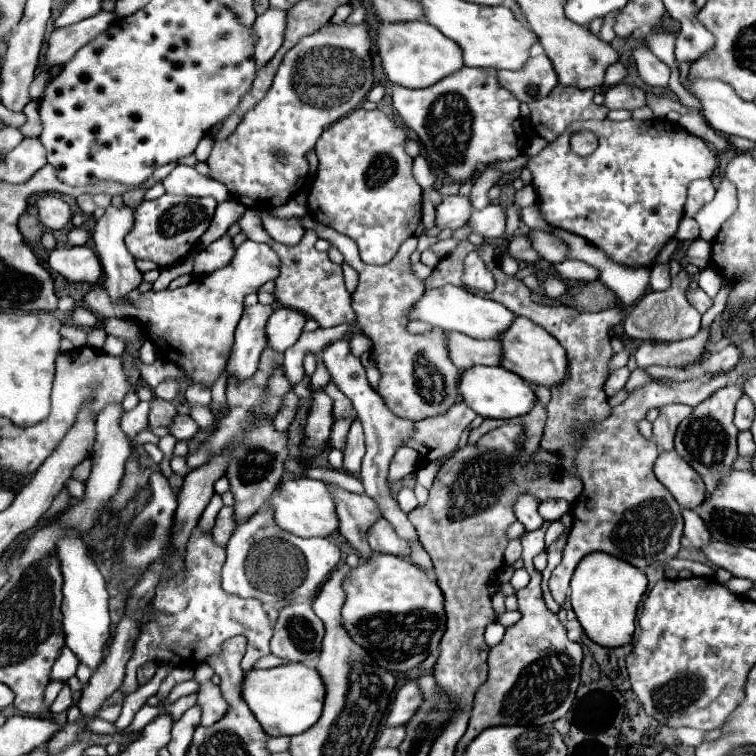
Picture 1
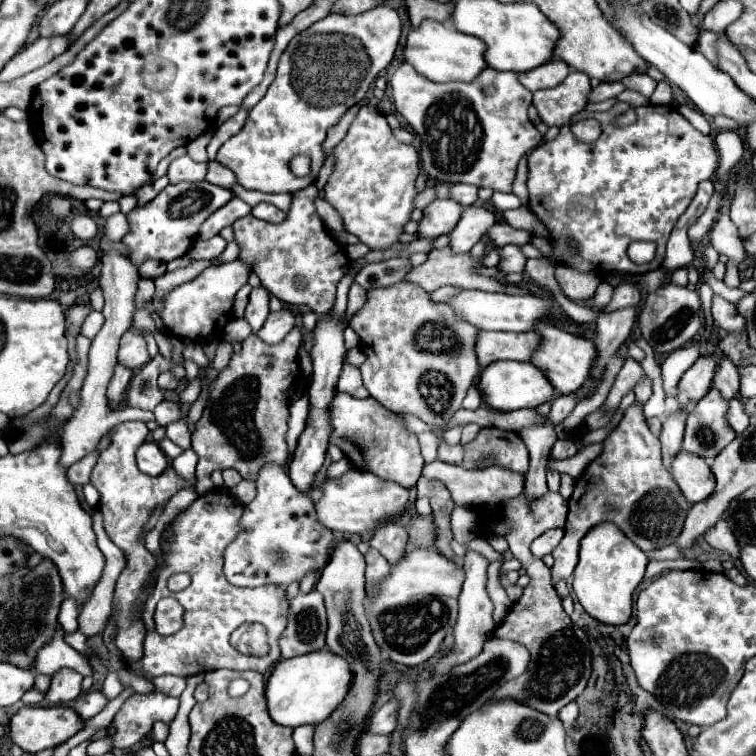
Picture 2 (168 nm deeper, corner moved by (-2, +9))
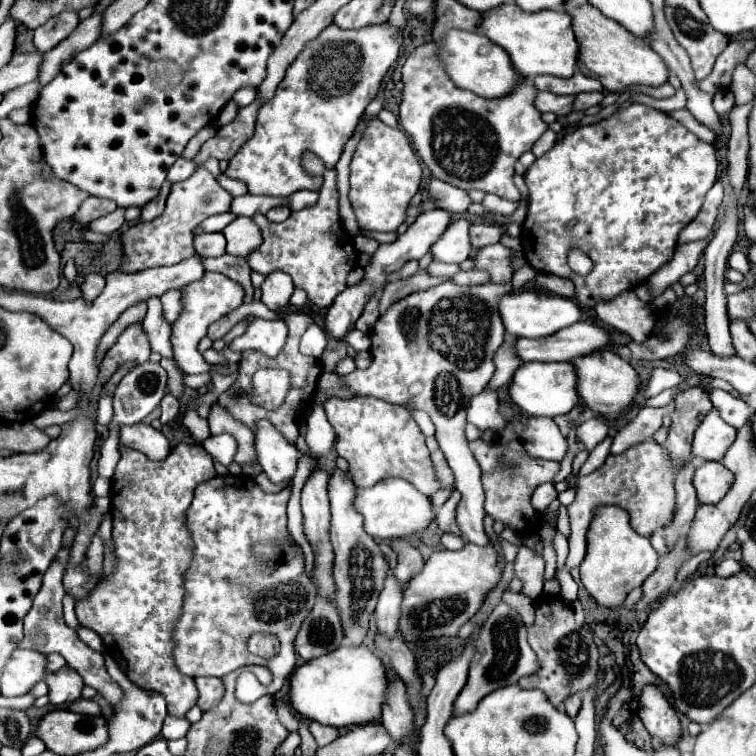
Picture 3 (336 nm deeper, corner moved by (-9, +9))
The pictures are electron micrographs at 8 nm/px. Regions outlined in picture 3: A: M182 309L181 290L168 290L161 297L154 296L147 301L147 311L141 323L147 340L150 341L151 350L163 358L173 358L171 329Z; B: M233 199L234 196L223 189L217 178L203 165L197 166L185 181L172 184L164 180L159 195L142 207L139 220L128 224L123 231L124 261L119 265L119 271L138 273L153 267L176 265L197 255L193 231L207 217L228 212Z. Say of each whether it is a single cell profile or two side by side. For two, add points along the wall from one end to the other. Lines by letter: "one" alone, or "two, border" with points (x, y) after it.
A: two, border (161, 297), (162, 313), (171, 324)
B: two, border (172, 184), (165, 200), (164, 210), (149, 221), (139, 220)

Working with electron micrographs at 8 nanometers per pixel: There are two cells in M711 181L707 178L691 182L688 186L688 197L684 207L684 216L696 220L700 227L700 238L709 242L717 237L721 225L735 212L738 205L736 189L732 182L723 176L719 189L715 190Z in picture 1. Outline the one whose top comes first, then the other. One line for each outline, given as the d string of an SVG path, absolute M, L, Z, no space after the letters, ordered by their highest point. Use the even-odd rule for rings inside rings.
M723 176L713 200L697 211L694 217L700 227L700 238L712 242L721 225L735 212L737 205L735 186Z
M700 179L691 182L688 186L688 197L684 207L684 216L694 218L705 204L711 202L715 197L716 190L712 180Z

